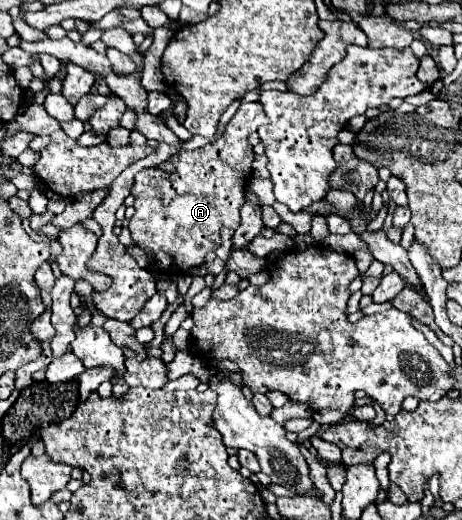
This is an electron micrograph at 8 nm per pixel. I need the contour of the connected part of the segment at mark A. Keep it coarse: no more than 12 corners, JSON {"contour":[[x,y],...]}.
{"contour":[[243,103],[217,141],[135,175],[129,253],[171,275],[237,229],[267,117]]}

